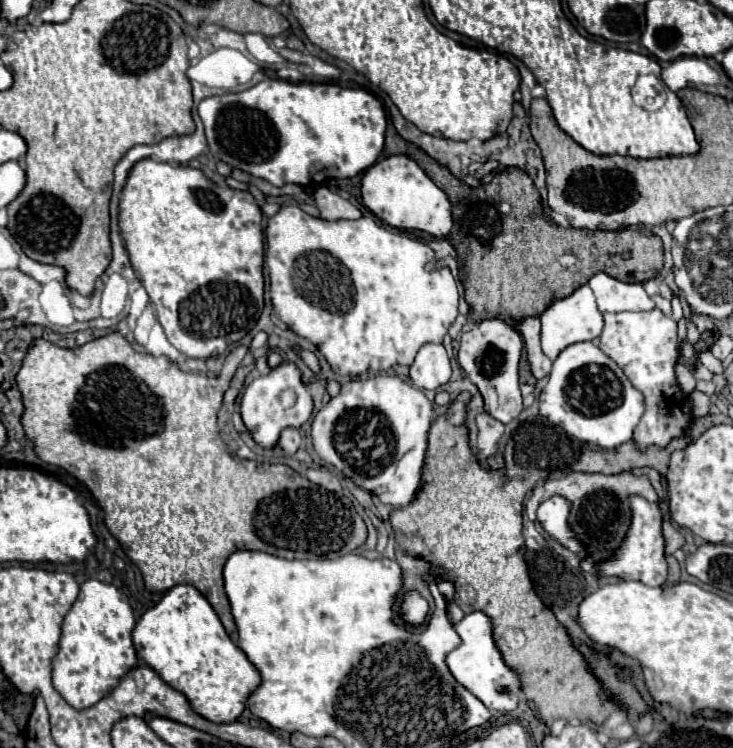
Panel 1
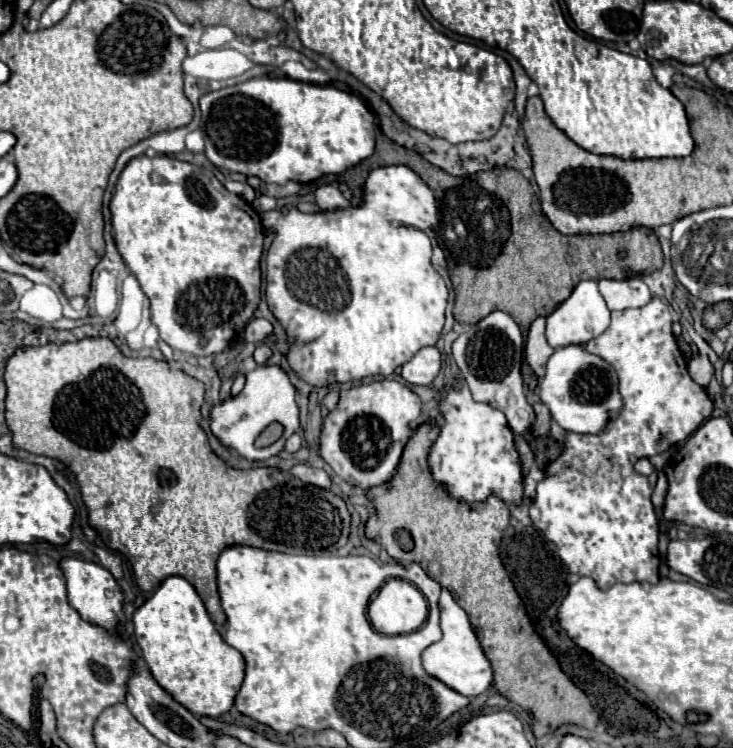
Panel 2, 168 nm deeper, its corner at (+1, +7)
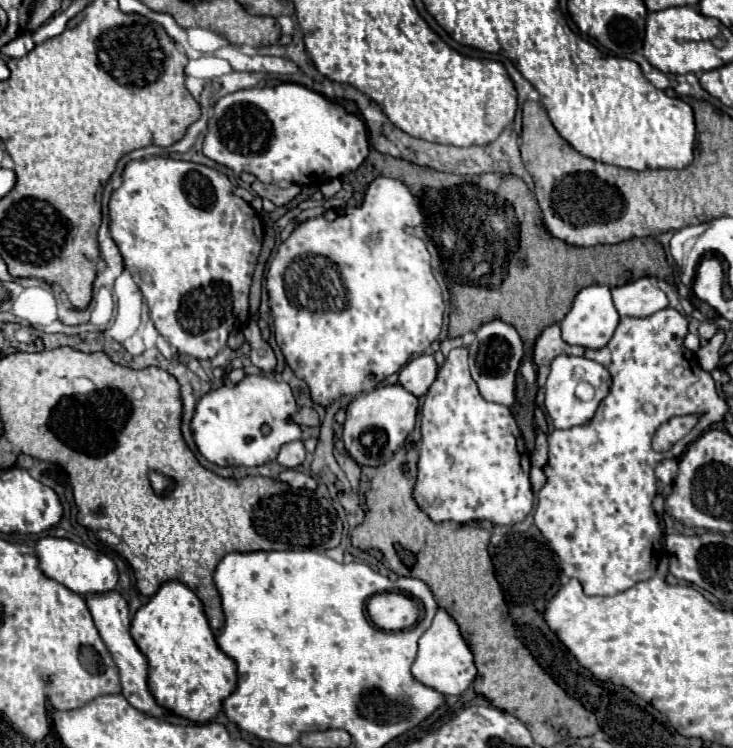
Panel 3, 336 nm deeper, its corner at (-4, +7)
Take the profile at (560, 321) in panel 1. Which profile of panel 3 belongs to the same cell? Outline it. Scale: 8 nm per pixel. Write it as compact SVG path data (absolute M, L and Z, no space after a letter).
M593 284L593 286L583 288L575 296L575 302L573 302L569 314L559 322L563 340L567 344L577 344L577 346L595 348L595 350L603 348L611 340L617 324L619 324L619 312L613 306L609 286L603 286L603 284Z

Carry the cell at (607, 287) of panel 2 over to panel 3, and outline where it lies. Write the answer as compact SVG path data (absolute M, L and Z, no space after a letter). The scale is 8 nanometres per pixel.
M647 276L625 286L611 288L611 294L621 316L649 316L669 304L657 282Z

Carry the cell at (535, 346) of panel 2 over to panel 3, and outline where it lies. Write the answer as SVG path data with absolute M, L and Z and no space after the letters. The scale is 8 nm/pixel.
M553 324L549 328L545 328L533 348L533 362L537 366L537 384L543 386L549 374L549 364L555 356L559 354L573 354L573 356L583 356L585 348L581 346L571 346L567 342L563 342L561 338L561 330L559 324Z

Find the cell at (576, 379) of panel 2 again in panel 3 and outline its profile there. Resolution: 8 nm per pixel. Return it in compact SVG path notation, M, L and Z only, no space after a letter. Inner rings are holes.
M557 356L551 364L551 372L547 376L545 384L545 410L553 420L555 428L573 428L573 426L585 426L597 412L601 400L609 394L613 380L609 376L609 370L603 364L597 364L595 360L589 358L577 358L577 356ZM575 382L587 382L593 388L593 398L591 400L581 400L575 394L575 388L571 388Z

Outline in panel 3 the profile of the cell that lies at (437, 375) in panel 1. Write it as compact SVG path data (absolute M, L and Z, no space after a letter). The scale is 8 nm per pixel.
M421 354L399 372L399 382L413 396L423 396L437 378L437 370L439 366L435 358L431 354Z

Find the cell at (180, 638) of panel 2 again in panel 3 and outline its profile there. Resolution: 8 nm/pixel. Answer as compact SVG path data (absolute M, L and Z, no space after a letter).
M165 582L133 616L131 636L149 660L149 690L161 706L199 724L219 716L223 702L237 688L237 664L217 648L203 604L187 584Z

